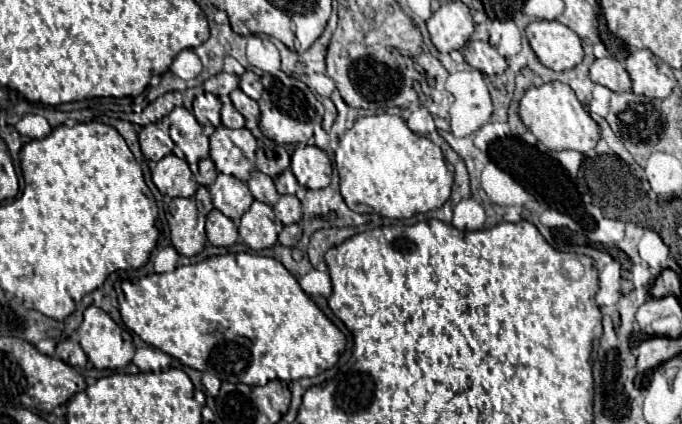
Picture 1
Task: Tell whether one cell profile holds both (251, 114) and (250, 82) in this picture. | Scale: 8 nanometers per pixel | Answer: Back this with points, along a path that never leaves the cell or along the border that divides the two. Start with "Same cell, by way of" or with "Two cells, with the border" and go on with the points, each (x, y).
Two cells, with the border (239, 87), (243, 92), (245, 92), (247, 96), (249, 96), (249, 98), (258, 101)

